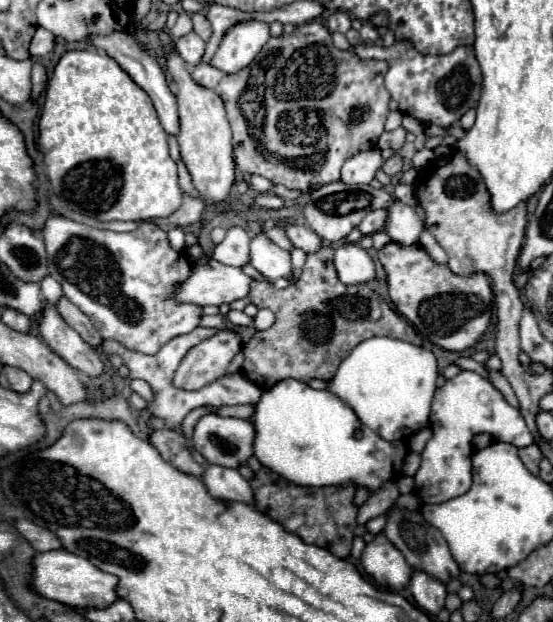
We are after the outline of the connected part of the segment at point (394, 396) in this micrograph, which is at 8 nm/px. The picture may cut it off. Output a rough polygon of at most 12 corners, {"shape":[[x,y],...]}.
{"shape":[[370,338],[328,390],[384,440],[428,426],[430,350]]}

